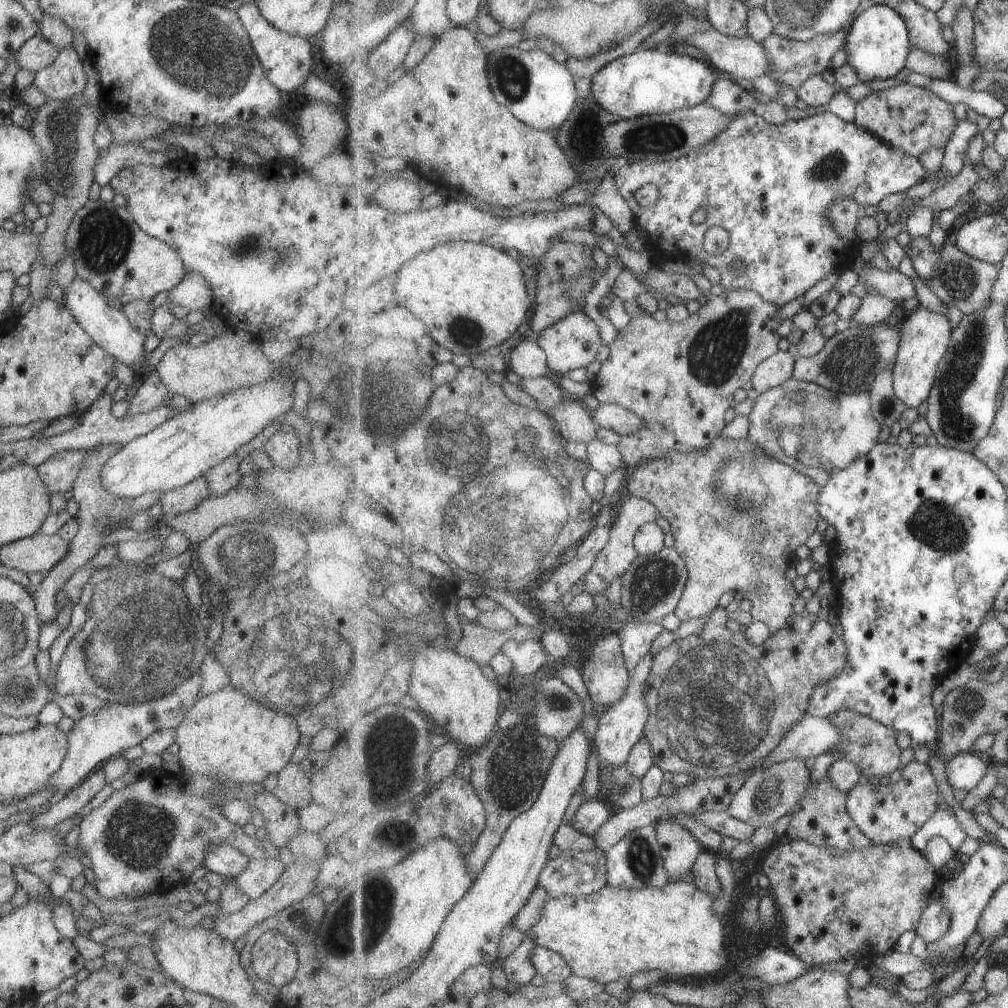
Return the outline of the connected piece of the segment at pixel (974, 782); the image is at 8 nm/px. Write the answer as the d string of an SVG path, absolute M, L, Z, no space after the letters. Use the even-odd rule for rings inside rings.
M973 750L960 753L946 764L948 782L954 789L964 790L968 793L970 790L974 790L974 788L976 788L980 782L984 780L984 777L989 773L991 767L992 766L988 760L980 758L978 753Z

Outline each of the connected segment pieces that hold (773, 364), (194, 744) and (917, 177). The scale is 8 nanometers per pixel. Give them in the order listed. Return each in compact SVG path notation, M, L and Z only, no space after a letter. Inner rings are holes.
M778 351L768 360L763 360L752 380L755 389L763 395L774 387L786 384L794 376L797 359L788 351Z
M228 684L216 692L200 697L190 710L186 711L182 724L176 729L175 742L179 746L179 759L186 773L204 776L221 776L242 786L258 784L270 774L279 773L289 765L294 750L300 744L301 732L293 712L266 708L259 700L242 689Z
M828 109L826 112L820 110L820 114L806 119L789 120L783 125L772 124L764 116L748 111L736 116L728 130L712 142L695 148L682 158L663 163L646 159L629 162L615 176L620 192L634 211L638 228L647 234L647 250L656 261L665 263L670 258L689 260L690 256L694 256L700 262L712 264L721 270L724 289L755 290L761 292L766 300L784 307L795 298L805 296L820 281L827 283L834 280L836 271L852 268L860 255L862 242L847 244L829 219L830 206L842 197L852 196L862 208L870 204L877 206L886 196L906 192L921 182L938 182L947 177L958 176L966 166L964 154L970 151L968 146L978 130L981 130L978 124L964 119L946 146L941 169L928 176L928 170L919 157L896 148L870 129L861 127L857 122L844 120ZM646 184L655 184L660 190L658 202L647 207L636 200L636 192ZM712 226L722 226L730 232L730 246L719 255L704 249L706 232ZM739 258L748 264L744 276L732 272L732 262Z

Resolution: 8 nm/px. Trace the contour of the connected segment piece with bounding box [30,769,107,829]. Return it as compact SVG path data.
M104 769L98 770L92 776L83 779L70 792L63 794L61 801L50 806L43 814L36 813L30 822L34 823L37 829L55 827L68 817L77 816L77 812L82 810L106 784L107 776Z

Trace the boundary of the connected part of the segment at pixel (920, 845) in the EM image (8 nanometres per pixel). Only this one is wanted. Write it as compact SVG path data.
M938 809L935 815L912 837L909 843L924 852L928 848L932 837L938 835L945 836L960 856L959 848L962 848L962 844L966 842L969 834L952 809Z

